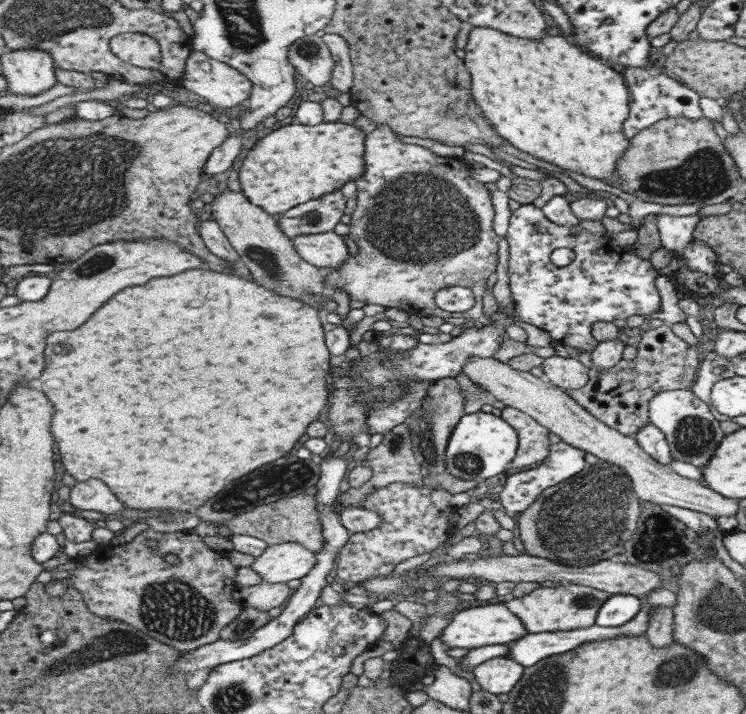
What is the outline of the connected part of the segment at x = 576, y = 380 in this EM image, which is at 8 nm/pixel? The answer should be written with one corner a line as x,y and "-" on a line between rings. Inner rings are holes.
552,355
542,364
544,377
565,390
583,388
590,382
591,367
583,366
578,358

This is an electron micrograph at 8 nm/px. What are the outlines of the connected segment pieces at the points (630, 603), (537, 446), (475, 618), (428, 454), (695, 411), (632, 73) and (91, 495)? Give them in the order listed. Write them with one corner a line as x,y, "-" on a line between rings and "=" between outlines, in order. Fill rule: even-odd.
630,593
612,595
600,608
596,623
602,627
621,627
638,614
642,602
643,599
=
505,406
501,410
502,417
516,429
520,438
518,454
512,466
525,468
533,464
542,463
550,455
549,436
551,431
543,426
535,417
513,407
=
495,603
469,607
453,614
446,623
438,640
447,648
475,649
489,645
509,645
529,634
526,624
517,616
506,603
=
453,377
441,378
430,388
421,410
406,420
412,436
413,452
429,477
447,470
447,445
459,421
465,416
465,394
=
680,388
658,392
649,399
647,406
648,422
663,433
670,456
702,470
725,435
719,421
709,413
708,404
697,398
690,388
=
627,67
622,70
626,84
630,88
630,116
622,124
622,132
628,139
635,136
642,128
667,117
683,117
695,120
703,117
698,106
699,96
680,81
657,72
655,68
=
99,480
76,481
71,489
69,505
71,508
94,510
103,515
117,515
121,510
129,509
105,482

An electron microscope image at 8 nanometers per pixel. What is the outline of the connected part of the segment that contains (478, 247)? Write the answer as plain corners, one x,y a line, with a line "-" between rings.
386,125
379,126
375,132
371,132
367,136
367,172
365,172
365,175
361,179
355,182
359,194
356,196
356,209
351,214
349,229
351,238
353,238
359,247
359,251
353,257
350,256
348,261
342,264
342,266
325,270
326,278
324,279
326,280
327,289
330,293
333,290
343,289
350,294
351,300
365,302
366,304
379,304
379,306
385,306
387,309
398,308
407,313
413,311
423,319
441,316
441,318
449,320
449,312
442,310
435,304
436,295
443,288
451,286
471,287
474,288
478,302
476,307
467,311
467,318
483,321
485,317
484,298
487,294
487,280
496,273
500,259
500,237
493,230
495,208
493,208
493,202
491,202
491,191
485,188
483,181
475,180
473,177
467,178
467,176
463,176
463,166
461,166
461,162
457,162
457,158
441,158
441,156
435,156
431,150
427,150
423,146
401,142
395,134
397,132
394,132
394,129
390,125

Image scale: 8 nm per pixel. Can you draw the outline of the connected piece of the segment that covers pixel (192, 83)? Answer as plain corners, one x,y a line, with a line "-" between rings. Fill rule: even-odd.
191,50
186,74
179,86
186,88
189,92
205,98
212,106
226,109
239,106
241,102
250,99
253,92
253,81
246,74
241,73
237,68
232,68
229,64
214,60
206,53

